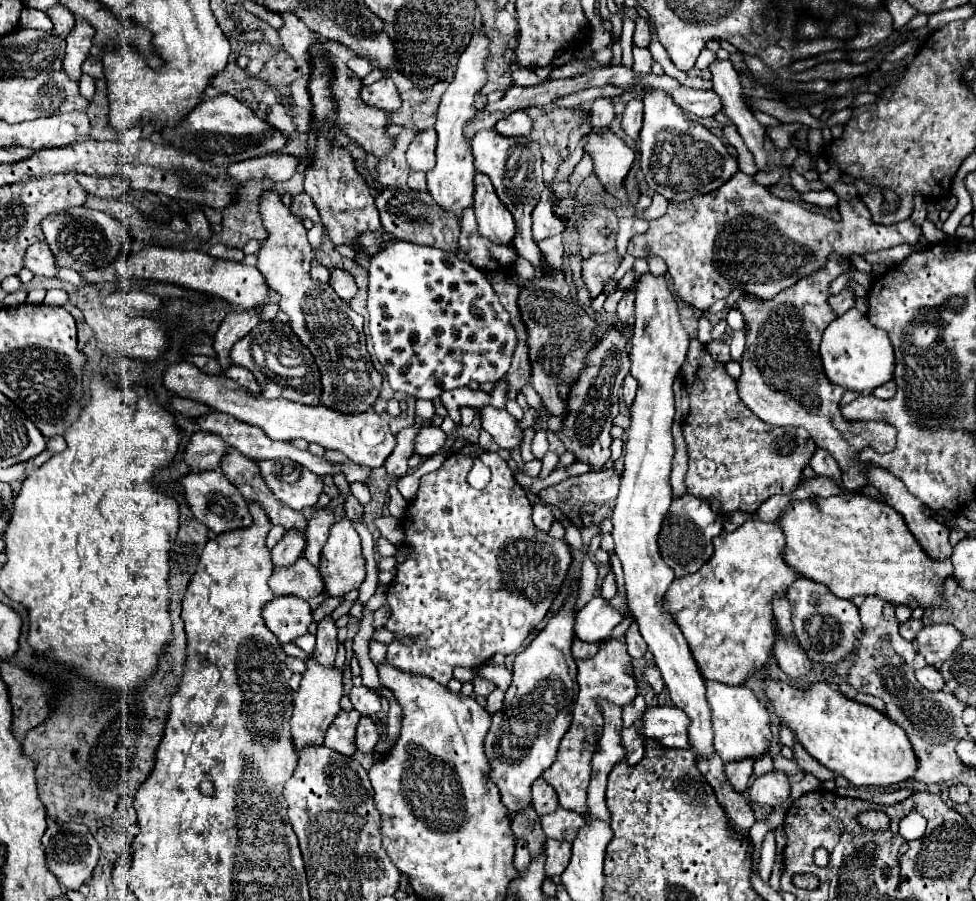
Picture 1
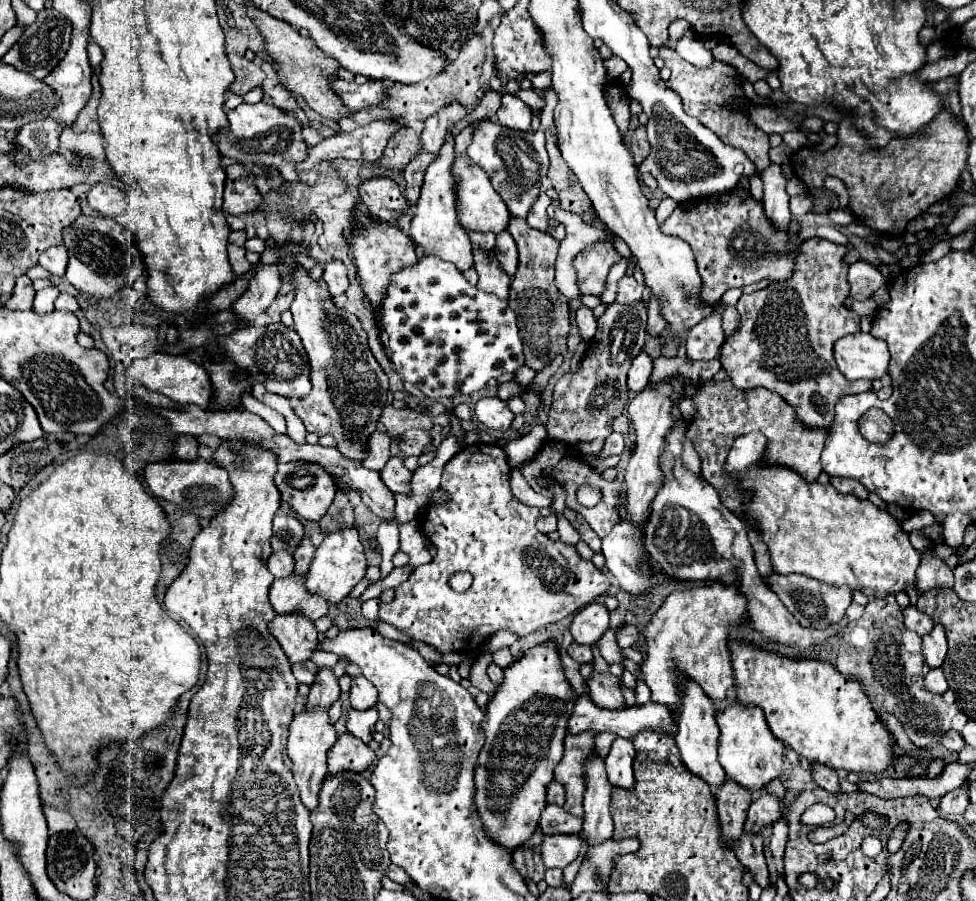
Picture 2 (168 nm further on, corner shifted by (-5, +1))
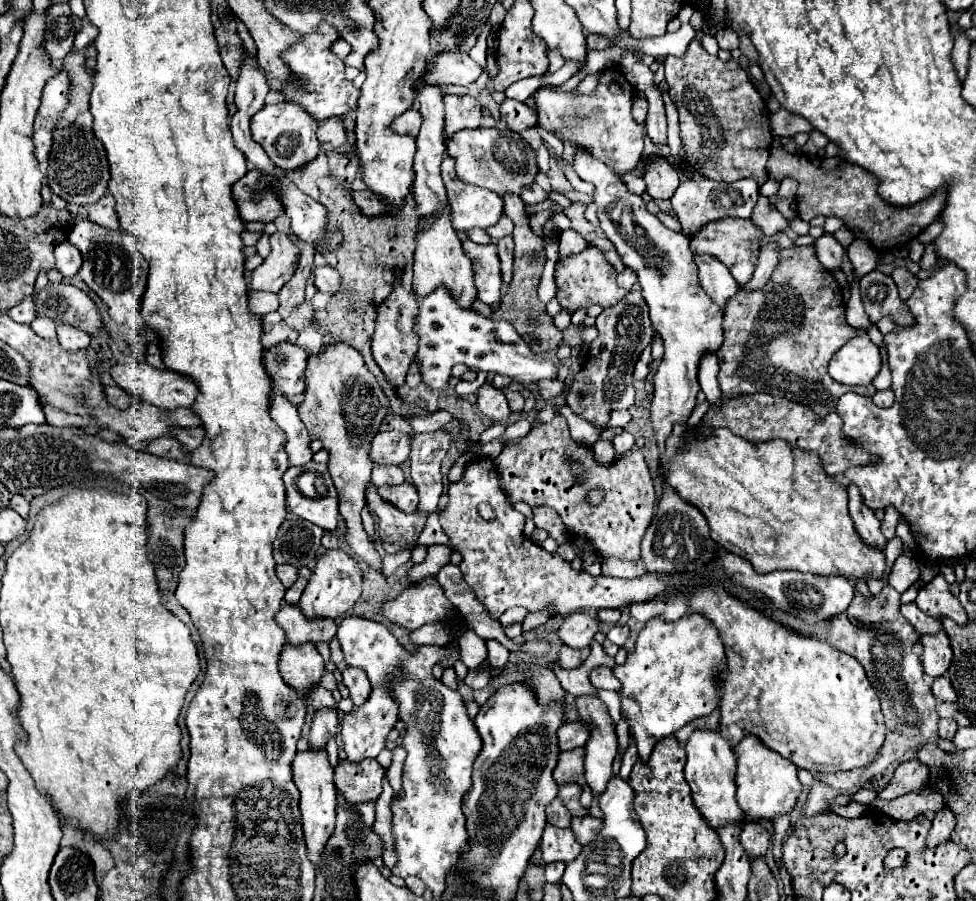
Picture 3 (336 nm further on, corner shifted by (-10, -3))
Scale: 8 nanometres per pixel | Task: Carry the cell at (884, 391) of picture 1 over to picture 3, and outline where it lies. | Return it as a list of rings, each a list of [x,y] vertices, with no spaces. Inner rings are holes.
[[[888,388],[888,390],[880,390],[874,394],[874,404],[876,406],[882,406],[882,408],[888,408],[892,402],[894,402],[894,392]]]

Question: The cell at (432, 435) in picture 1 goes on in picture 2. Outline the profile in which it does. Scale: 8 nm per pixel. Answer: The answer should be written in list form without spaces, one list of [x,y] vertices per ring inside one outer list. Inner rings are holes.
[[[407,430],[399,440],[399,450],[405,456],[419,456],[423,448],[431,446],[431,436],[425,430]]]

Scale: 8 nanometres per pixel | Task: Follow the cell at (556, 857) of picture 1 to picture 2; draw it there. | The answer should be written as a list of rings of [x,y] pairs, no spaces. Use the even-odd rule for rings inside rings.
[[[579,834],[545,836],[541,842],[541,858],[547,868],[565,868],[581,852]]]

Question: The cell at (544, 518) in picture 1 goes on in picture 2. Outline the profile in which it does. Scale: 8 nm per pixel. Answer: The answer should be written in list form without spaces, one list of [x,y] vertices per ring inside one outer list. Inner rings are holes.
[[[549,514],[549,516],[539,516],[537,518],[537,530],[543,532],[543,534],[549,534],[557,528],[557,516],[555,514]]]

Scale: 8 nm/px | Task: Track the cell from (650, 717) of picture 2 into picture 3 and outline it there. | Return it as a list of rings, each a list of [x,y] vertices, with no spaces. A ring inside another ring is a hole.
[[[584,720],[566,722],[558,730],[558,746],[560,750],[574,750],[578,746],[584,746],[588,742],[588,724]]]

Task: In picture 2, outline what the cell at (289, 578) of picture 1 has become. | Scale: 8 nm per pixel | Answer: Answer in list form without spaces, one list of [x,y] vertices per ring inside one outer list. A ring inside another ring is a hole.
[[[289,576],[287,580],[275,580],[269,592],[271,606],[277,614],[301,614],[309,620],[327,616],[327,602],[321,596],[311,596],[303,590],[305,576]]]

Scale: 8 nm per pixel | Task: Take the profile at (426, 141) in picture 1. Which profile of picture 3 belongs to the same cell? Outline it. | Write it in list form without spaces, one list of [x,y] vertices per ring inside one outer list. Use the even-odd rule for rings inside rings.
[[[444,94],[444,136],[452,136],[462,128],[478,128],[480,126],[480,104],[476,98],[464,94]]]

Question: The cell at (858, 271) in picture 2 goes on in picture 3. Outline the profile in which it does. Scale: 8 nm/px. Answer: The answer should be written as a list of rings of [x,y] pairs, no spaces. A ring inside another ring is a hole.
[[[872,270],[866,276],[862,276],[860,294],[866,314],[872,322],[878,322],[882,316],[892,316],[898,326],[912,324],[912,316],[908,314],[908,308],[900,300],[896,284],[888,274]]]

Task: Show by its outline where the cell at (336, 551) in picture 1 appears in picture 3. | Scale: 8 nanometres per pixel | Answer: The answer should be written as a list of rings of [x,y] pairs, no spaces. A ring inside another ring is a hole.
[[[334,548],[334,550],[326,550],[326,554],[320,556],[312,572],[312,578],[308,580],[308,586],[302,592],[298,606],[306,616],[326,616],[336,620],[356,604],[360,594],[362,594],[362,570],[358,562],[352,556],[348,556],[344,550]]]

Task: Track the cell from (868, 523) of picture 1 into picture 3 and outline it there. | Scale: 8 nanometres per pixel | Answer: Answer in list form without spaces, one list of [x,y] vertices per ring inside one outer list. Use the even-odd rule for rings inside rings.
[[[674,426],[672,436],[666,440],[666,454],[662,458],[666,482],[684,500],[702,510],[712,530],[710,536],[728,552],[746,558],[760,574],[774,570],[798,570],[818,576],[844,576],[850,582],[886,578],[884,550],[864,544],[848,512],[846,488],[824,474],[816,452],[794,448],[784,440],[752,444],[750,440],[732,434],[728,428],[712,432],[706,440],[696,440],[692,428],[692,440],[686,442],[682,440],[682,432],[682,426]]]

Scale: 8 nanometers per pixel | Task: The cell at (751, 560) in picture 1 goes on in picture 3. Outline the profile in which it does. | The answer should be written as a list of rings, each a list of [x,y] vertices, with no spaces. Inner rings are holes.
[[[690,614],[674,622],[652,618],[638,634],[636,648],[614,674],[622,682],[622,716],[628,720],[640,760],[648,760],[654,744],[684,724],[708,716],[720,704],[720,674],[728,672],[724,644],[712,622]]]

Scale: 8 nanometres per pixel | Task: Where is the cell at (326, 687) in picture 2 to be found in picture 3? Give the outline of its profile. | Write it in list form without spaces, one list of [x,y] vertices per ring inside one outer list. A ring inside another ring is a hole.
[[[320,708],[314,712],[310,734],[308,734],[308,744],[312,748],[324,748],[328,738],[336,734],[338,728],[338,710],[336,708]]]

